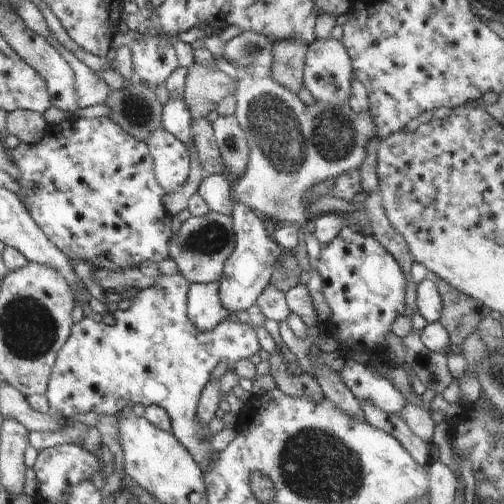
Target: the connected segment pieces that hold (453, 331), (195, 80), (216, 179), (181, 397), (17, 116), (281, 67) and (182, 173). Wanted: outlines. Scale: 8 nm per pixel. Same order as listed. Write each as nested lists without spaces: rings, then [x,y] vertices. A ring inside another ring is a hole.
[[[429,274],[442,298],[442,315],[439,324],[446,330],[452,345],[461,346],[465,339],[478,331],[482,320],[490,317],[491,310],[484,304]]]
[[[193,63],[187,69],[183,102],[189,109],[191,120],[207,118],[219,106],[222,98],[228,96],[228,92],[234,94],[236,84],[231,76],[222,71],[199,63]]]
[[[222,174],[205,177],[198,186],[197,194],[202,196],[210,211],[218,212],[228,218],[232,216],[234,204],[232,203],[230,184]]]
[[[164,275],[154,286],[150,286],[146,289],[140,289],[140,292],[132,299],[130,308],[126,310],[114,309],[114,319],[116,320],[116,324],[112,324],[112,326],[107,326],[103,321],[95,322],[91,317],[84,317],[80,322],[76,322],[76,324],[72,324],[70,335],[66,338],[66,342],[60,346],[60,350],[58,350],[58,354],[56,354],[56,363],[52,368],[52,372],[50,372],[49,382],[47,385],[46,399],[49,402],[49,412],[52,418],[58,418],[58,420],[62,420],[66,422],[70,416],[74,416],[74,414],[80,414],[80,412],[84,412],[84,414],[89,412],[95,412],[97,414],[106,414],[115,416],[116,412],[120,412],[120,410],[127,409],[128,406],[136,406],[136,404],[140,404],[140,406],[148,407],[151,405],[158,406],[162,408],[171,419],[172,424],[172,432],[171,434],[175,437],[180,445],[183,448],[186,448],[192,459],[195,461],[195,465],[197,465],[203,472],[208,472],[208,466],[214,462],[214,450],[212,450],[212,446],[210,446],[210,440],[212,437],[210,436],[210,432],[208,432],[208,428],[202,428],[200,424],[198,424],[198,420],[196,420],[196,406],[198,406],[198,400],[200,400],[200,394],[202,394],[202,390],[207,386],[207,383],[210,381],[210,374],[218,363],[222,360],[228,360],[229,362],[236,363],[237,361],[248,359],[256,354],[260,354],[261,347],[260,342],[258,341],[258,336],[256,335],[255,328],[250,324],[242,323],[238,320],[233,319],[232,317],[229,319],[220,322],[214,330],[210,330],[209,332],[200,332],[200,330],[196,330],[196,326],[193,326],[191,319],[188,318],[187,314],[187,293],[188,286],[190,283],[186,281],[186,278],[183,278],[181,275]]]
[[[21,109],[8,114],[7,124],[4,135],[14,135],[25,144],[36,144],[41,140],[47,126],[45,118],[39,113]]]
[[[284,38],[274,45],[271,77],[294,94],[302,88],[304,62],[309,45],[302,38]]]
[[[156,128],[146,138],[156,181],[166,194],[180,190],[190,176],[189,150],[165,129]]]

